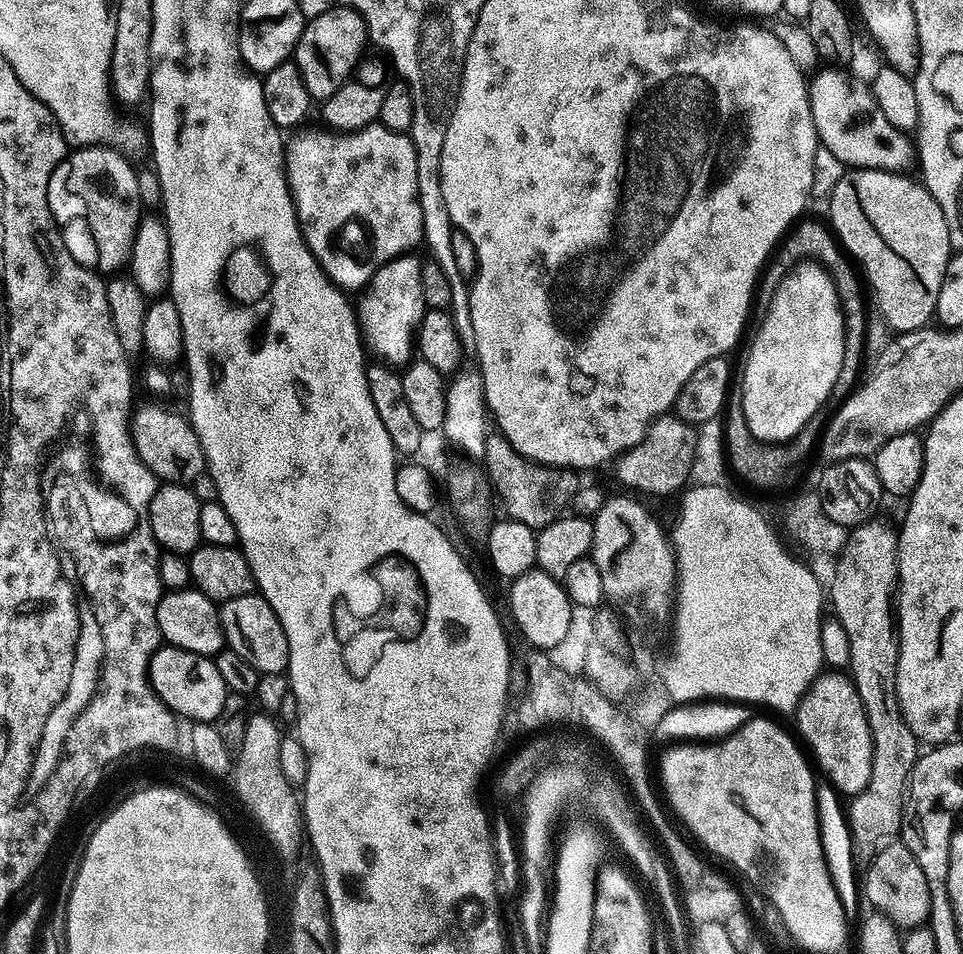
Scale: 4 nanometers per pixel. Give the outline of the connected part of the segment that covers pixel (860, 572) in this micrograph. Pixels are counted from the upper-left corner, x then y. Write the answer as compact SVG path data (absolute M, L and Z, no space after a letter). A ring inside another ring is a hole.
M873 518L851 529L847 544L835 561L836 573L832 576L832 592L830 588L830 608L834 616L845 627L850 640L850 675L858 690L858 698L862 698L862 706L866 710L866 722L872 735L872 769L870 782L862 791L851 797L846 804L846 815L849 832L853 842L853 862L857 869L867 869L868 863L880 853L881 848L889 843L900 830L904 798L908 795L908 779L912 767L916 764L918 741L916 735L906 726L904 714L900 709L896 693L896 675L898 674L898 654L900 653L900 629L896 622L894 601L898 581L896 578L896 537L895 527L891 528L881 518Z

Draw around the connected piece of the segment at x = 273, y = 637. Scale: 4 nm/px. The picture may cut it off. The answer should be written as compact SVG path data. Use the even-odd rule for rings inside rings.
M259 591L223 601L219 605L219 615L225 645L232 648L234 654L242 654L242 658L246 658L254 670L261 674L278 674L287 669L290 646L286 642L286 630L282 630L282 622L278 622L274 606L270 606Z

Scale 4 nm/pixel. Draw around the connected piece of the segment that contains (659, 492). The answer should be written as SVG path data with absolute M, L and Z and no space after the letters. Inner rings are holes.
M675 414L659 416L649 424L642 442L623 452L615 461L617 478L626 487L633 488L628 489L633 493L645 492L648 496L668 496L676 491L679 493L690 480L691 466L695 460L696 433L697 429L693 425Z

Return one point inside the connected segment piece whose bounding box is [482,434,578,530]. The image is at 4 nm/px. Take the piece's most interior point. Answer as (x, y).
(533, 494)

